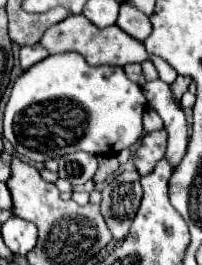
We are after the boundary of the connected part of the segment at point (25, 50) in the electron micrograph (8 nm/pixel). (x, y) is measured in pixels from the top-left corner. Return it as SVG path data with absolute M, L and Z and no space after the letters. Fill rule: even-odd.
M33 45L33 47L21 47L19 53L19 61L23 69L29 69L31 65L35 65L37 61L45 59L49 53L45 53L45 49L41 49L41 45Z

